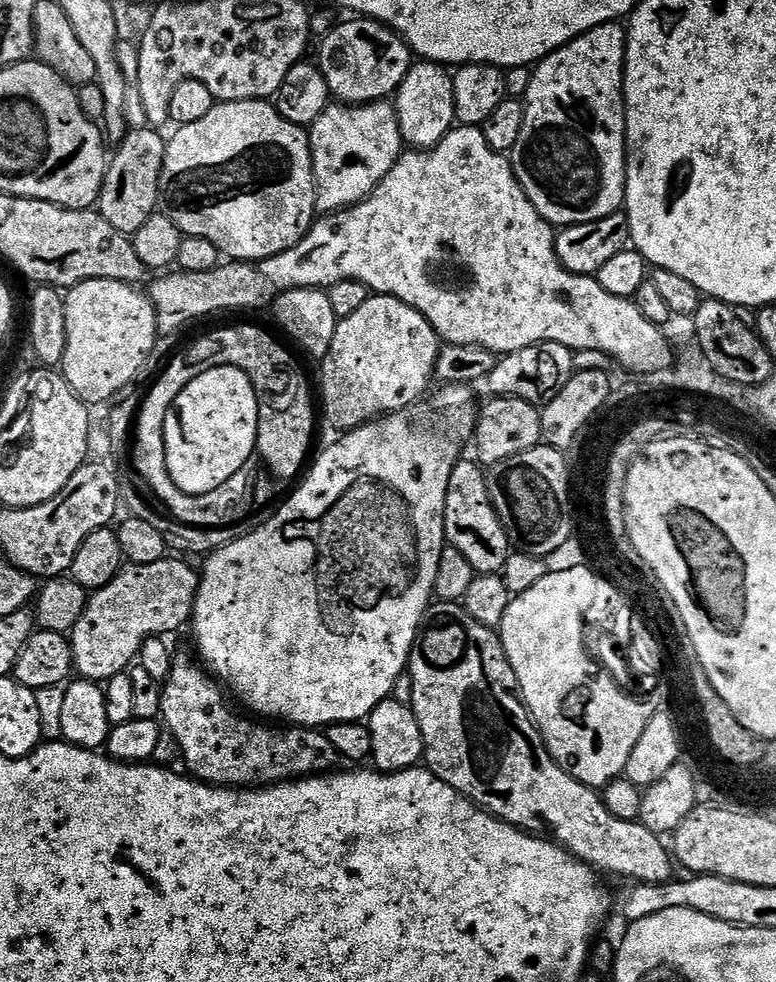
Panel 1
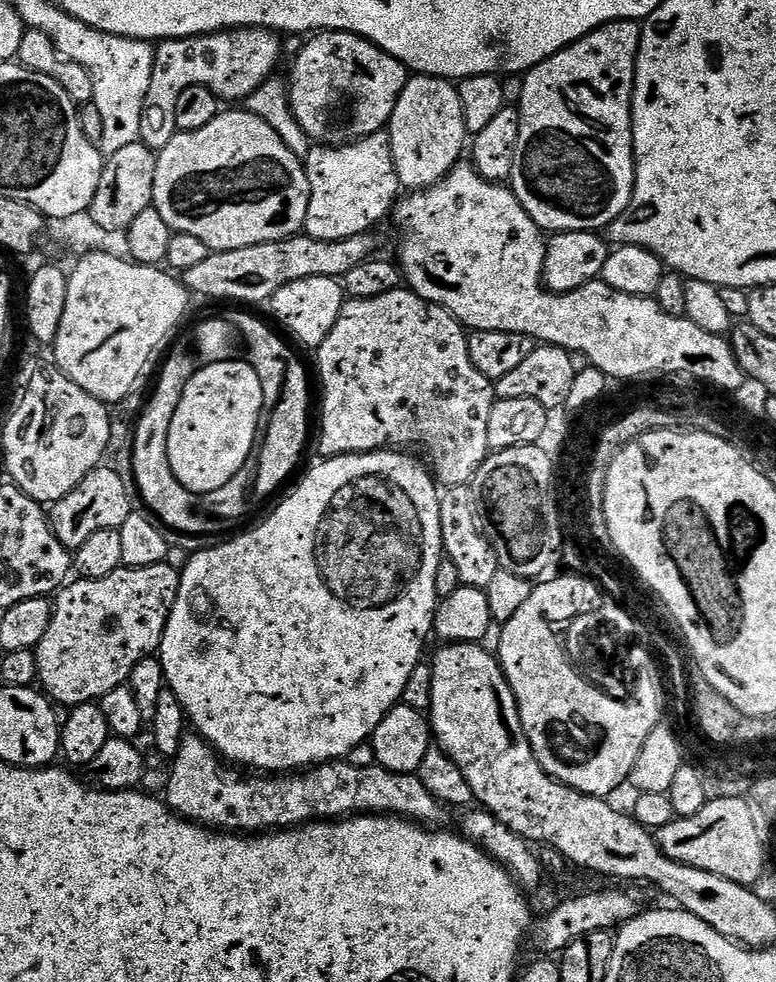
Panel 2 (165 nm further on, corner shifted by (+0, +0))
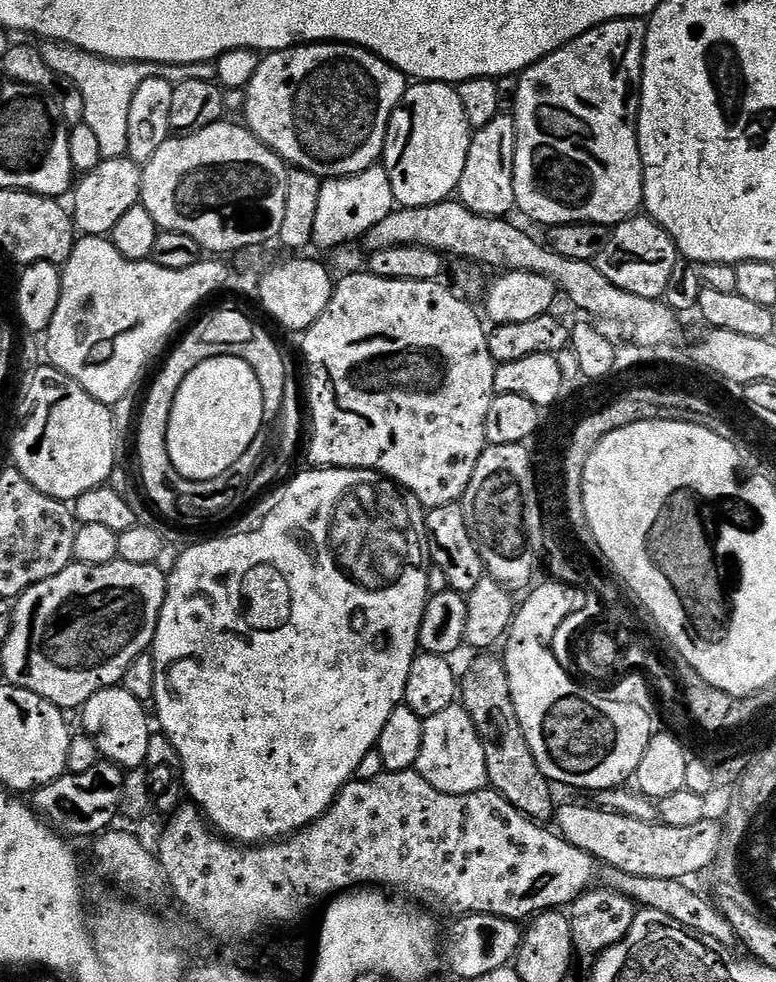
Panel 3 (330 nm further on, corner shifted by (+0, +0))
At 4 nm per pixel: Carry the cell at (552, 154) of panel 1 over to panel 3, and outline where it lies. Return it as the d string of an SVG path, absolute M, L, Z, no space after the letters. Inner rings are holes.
M640 18L608 20L605 24L595 24L586 34L574 38L558 50L551 52L536 64L519 73L519 84L515 97L514 115L518 130L518 146L514 154L514 198L516 208L524 211L532 220L543 226L558 224L595 224L615 226L641 211L644 203L644 167L640 157L640 143L636 137L636 122L640 111L640 79L644 73L644 43L648 33L647 23Z

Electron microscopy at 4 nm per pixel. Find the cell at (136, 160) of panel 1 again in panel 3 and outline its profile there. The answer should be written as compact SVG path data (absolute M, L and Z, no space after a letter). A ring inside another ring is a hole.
M105 160L97 168L83 173L71 193L70 215L77 233L107 237L118 226L126 210L141 203L140 191L144 177L141 165L135 160Z

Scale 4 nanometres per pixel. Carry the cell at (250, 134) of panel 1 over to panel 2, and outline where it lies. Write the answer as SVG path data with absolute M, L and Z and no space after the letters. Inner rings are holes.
M224 110L202 130L176 132L173 137L159 149L152 187L152 203L173 233L194 234L212 252L225 252L285 240L303 229L309 194L304 160L291 153L262 118L247 110Z

